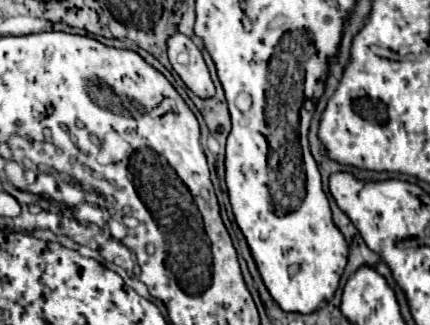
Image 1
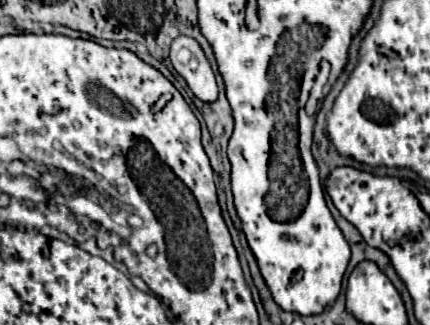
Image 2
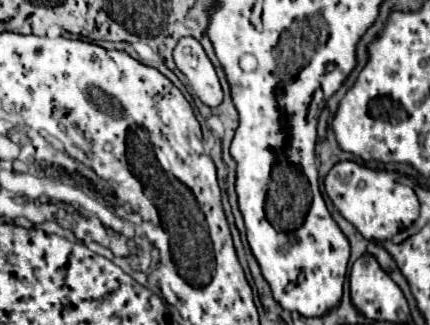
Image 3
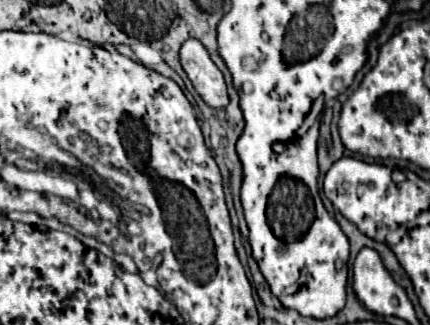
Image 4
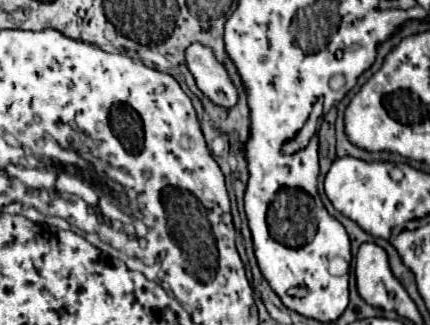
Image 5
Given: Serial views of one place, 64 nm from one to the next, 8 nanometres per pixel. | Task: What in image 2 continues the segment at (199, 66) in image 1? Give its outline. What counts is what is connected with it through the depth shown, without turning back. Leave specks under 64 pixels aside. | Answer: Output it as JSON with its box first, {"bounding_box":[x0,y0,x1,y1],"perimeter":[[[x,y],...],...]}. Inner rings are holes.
{"bounding_box":[170,36,218,102],"perimeter":[[[178,36],[170,46],[170,62],[196,98],[202,102],[214,102],[218,98],[214,72],[196,40],[190,36]]]}

